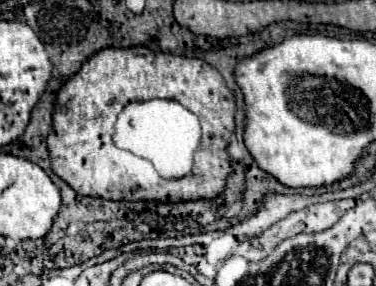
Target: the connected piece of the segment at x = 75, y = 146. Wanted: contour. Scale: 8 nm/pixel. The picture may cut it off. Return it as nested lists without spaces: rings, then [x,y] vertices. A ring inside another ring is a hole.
[[[137,45],[127,49],[115,49],[107,47],[103,51],[97,51],[87,59],[81,69],[63,83],[63,87],[57,93],[55,109],[53,109],[53,127],[47,137],[47,149],[51,155],[51,167],[57,177],[61,177],[75,193],[89,195],[89,197],[101,197],[101,199],[129,199],[129,201],[187,201],[187,199],[211,199],[223,191],[225,177],[231,171],[229,157],[225,153],[227,141],[235,131],[235,97],[227,89],[221,73],[213,69],[209,63],[201,59],[187,59],[177,57],[171,53],[155,53],[149,47]],[[131,99],[175,99],[177,103],[183,103],[191,113],[199,117],[199,123],[203,127],[203,147],[199,147],[199,163],[195,163],[195,175],[187,175],[187,179],[159,179],[155,175],[155,167],[147,163],[147,159],[135,159],[135,155],[127,155],[127,151],[119,151],[119,147],[113,141],[115,133],[115,121],[119,117],[119,111]]]

